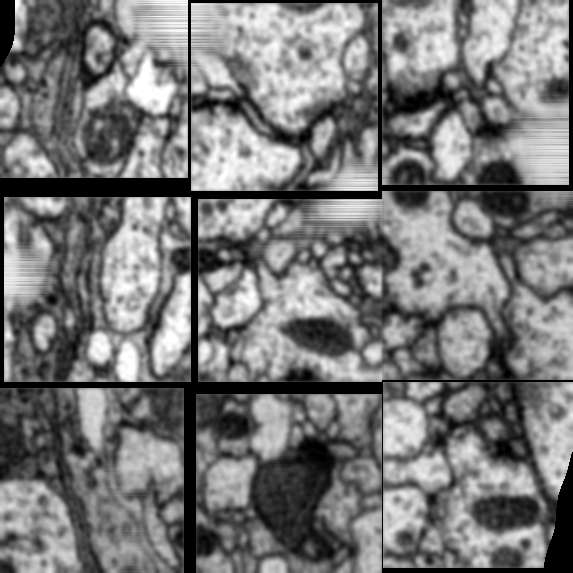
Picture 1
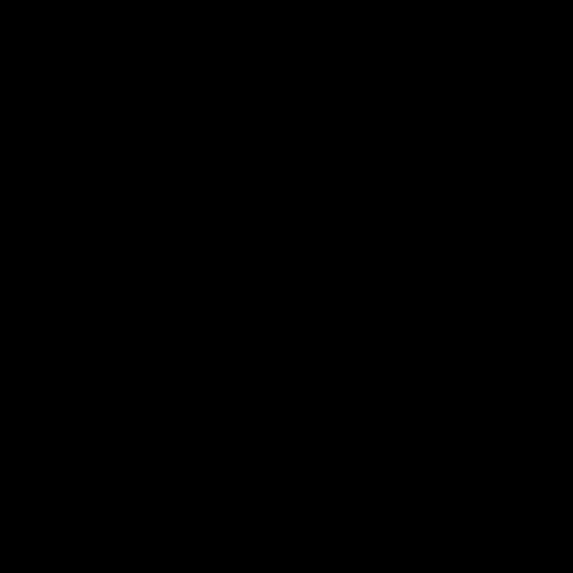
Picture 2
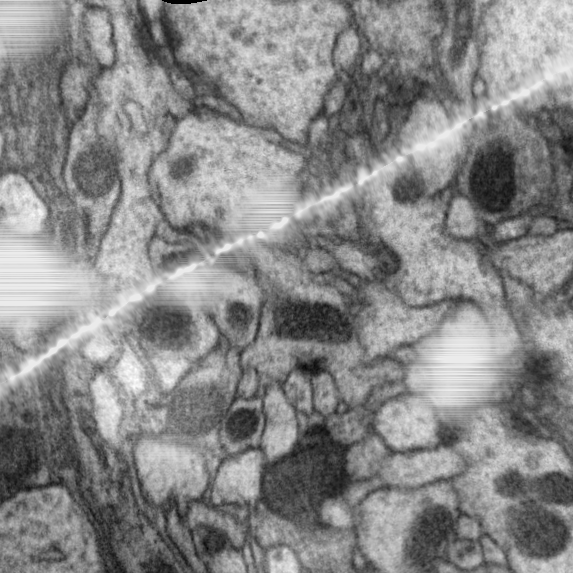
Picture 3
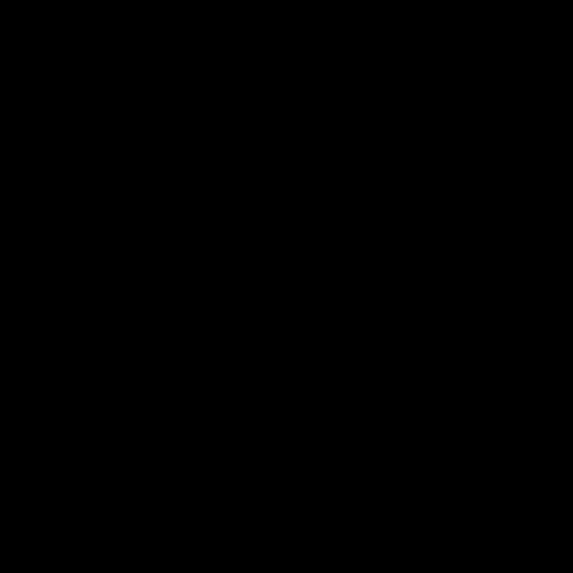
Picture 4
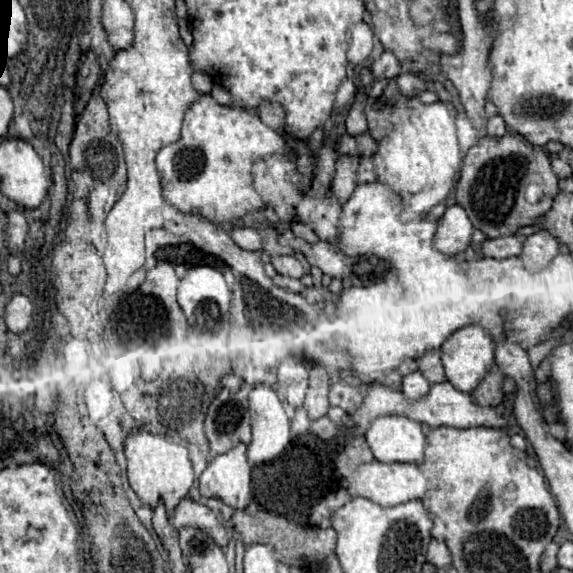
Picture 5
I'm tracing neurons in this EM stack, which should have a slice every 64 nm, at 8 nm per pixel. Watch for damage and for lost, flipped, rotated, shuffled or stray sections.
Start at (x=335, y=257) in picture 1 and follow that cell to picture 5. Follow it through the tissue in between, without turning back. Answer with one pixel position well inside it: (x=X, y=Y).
(x=290, y=267)

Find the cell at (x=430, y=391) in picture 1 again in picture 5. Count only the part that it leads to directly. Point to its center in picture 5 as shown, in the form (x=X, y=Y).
(x=415, y=386)

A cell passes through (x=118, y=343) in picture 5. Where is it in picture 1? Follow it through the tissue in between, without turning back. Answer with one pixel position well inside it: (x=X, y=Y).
(x=185, y=318)

